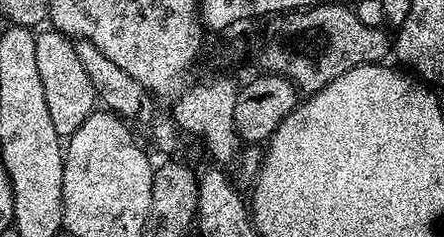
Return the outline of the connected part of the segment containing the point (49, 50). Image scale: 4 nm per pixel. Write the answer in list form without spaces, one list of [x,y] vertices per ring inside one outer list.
[[[52,29],[46,31],[46,35],[43,33],[37,35],[35,58],[38,63],[39,77],[43,77],[43,93],[47,96],[47,109],[51,112],[51,121],[54,122],[55,129],[62,137],[68,137],[75,133],[75,129],[79,129],[79,125],[83,125],[83,121],[87,121],[89,114],[98,106],[97,90],[91,85],[91,77],[87,69],[83,69],[83,61],[79,61],[76,46],[66,36]]]

